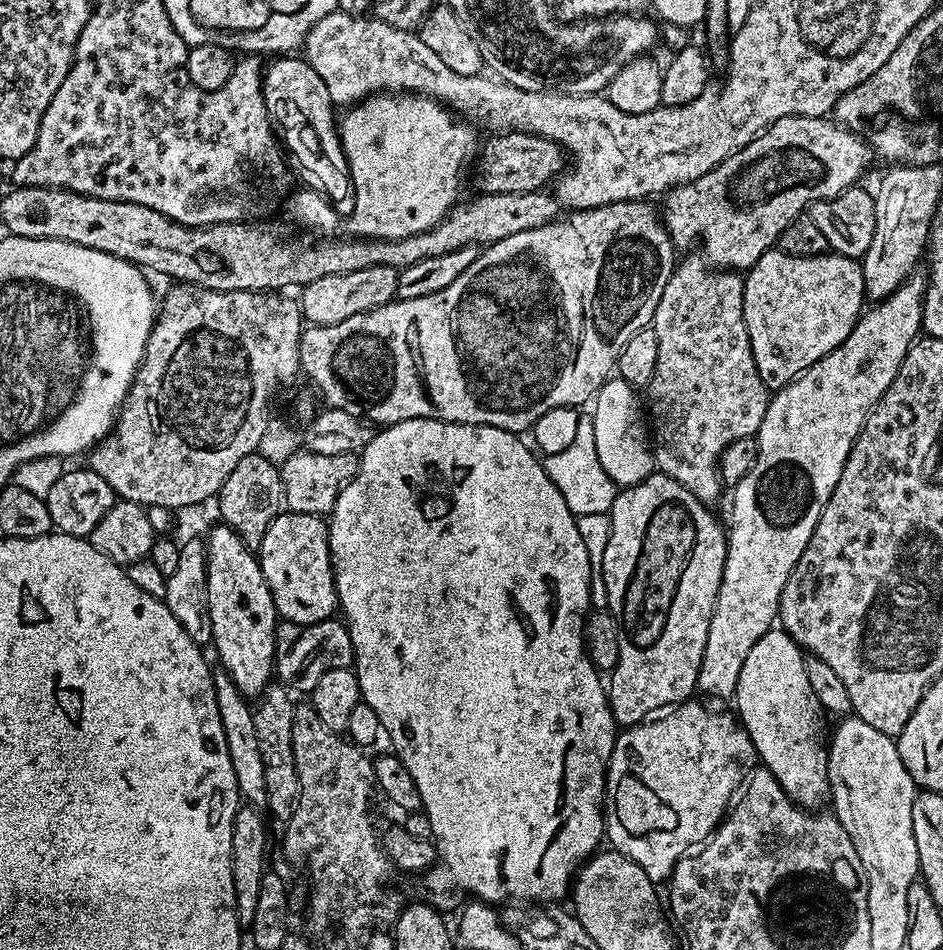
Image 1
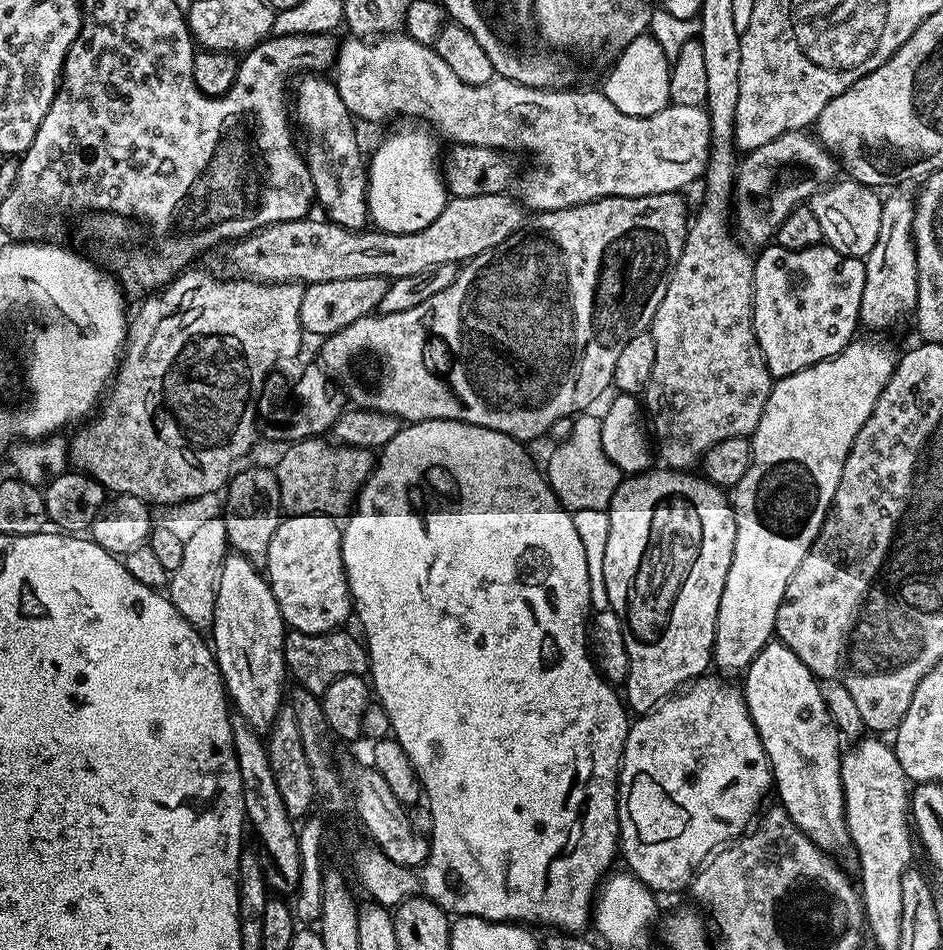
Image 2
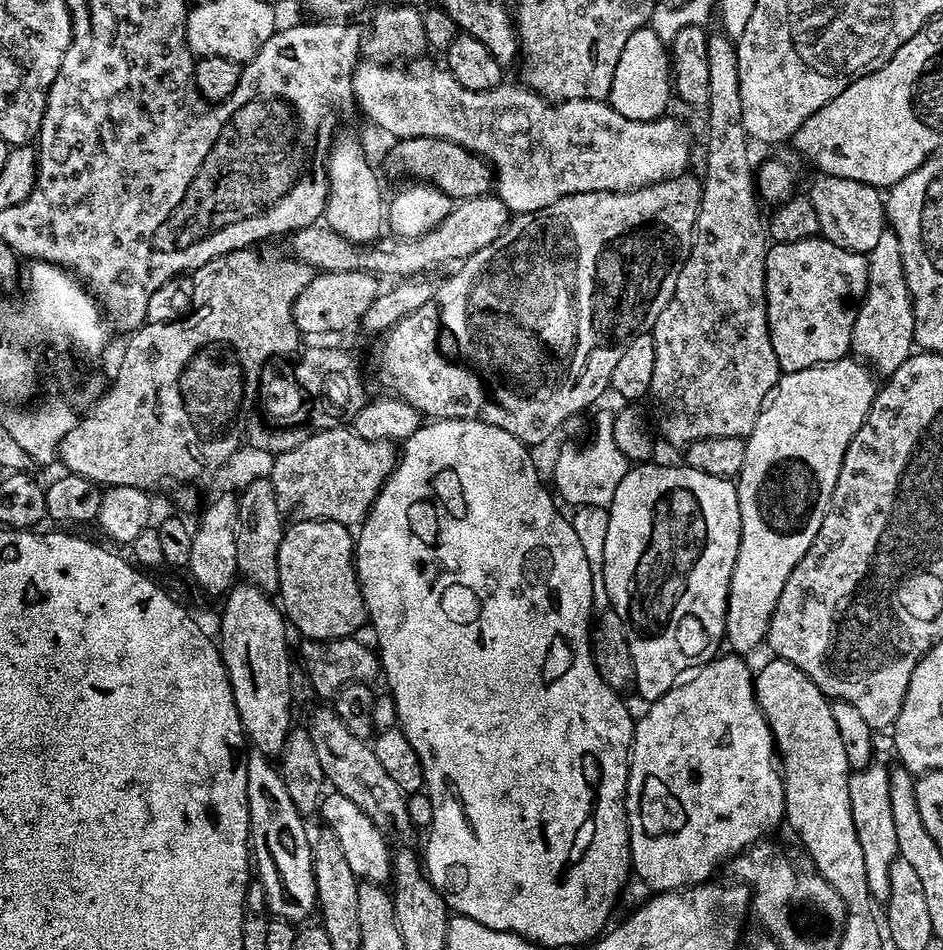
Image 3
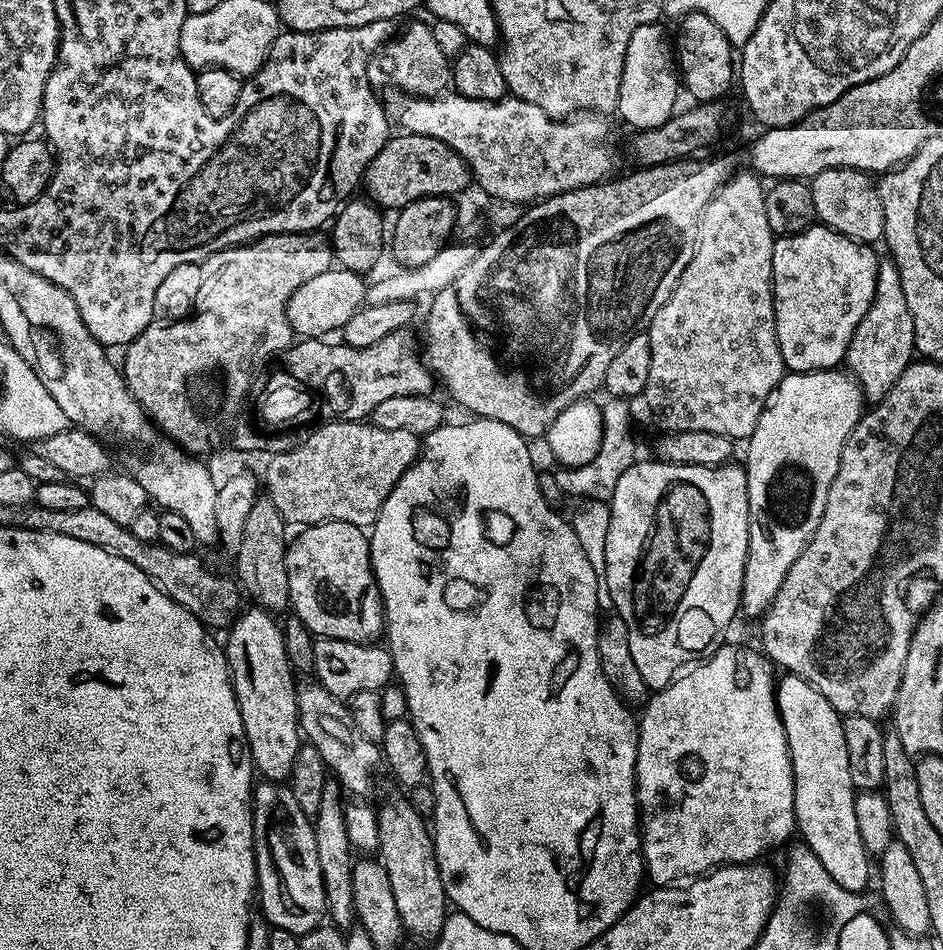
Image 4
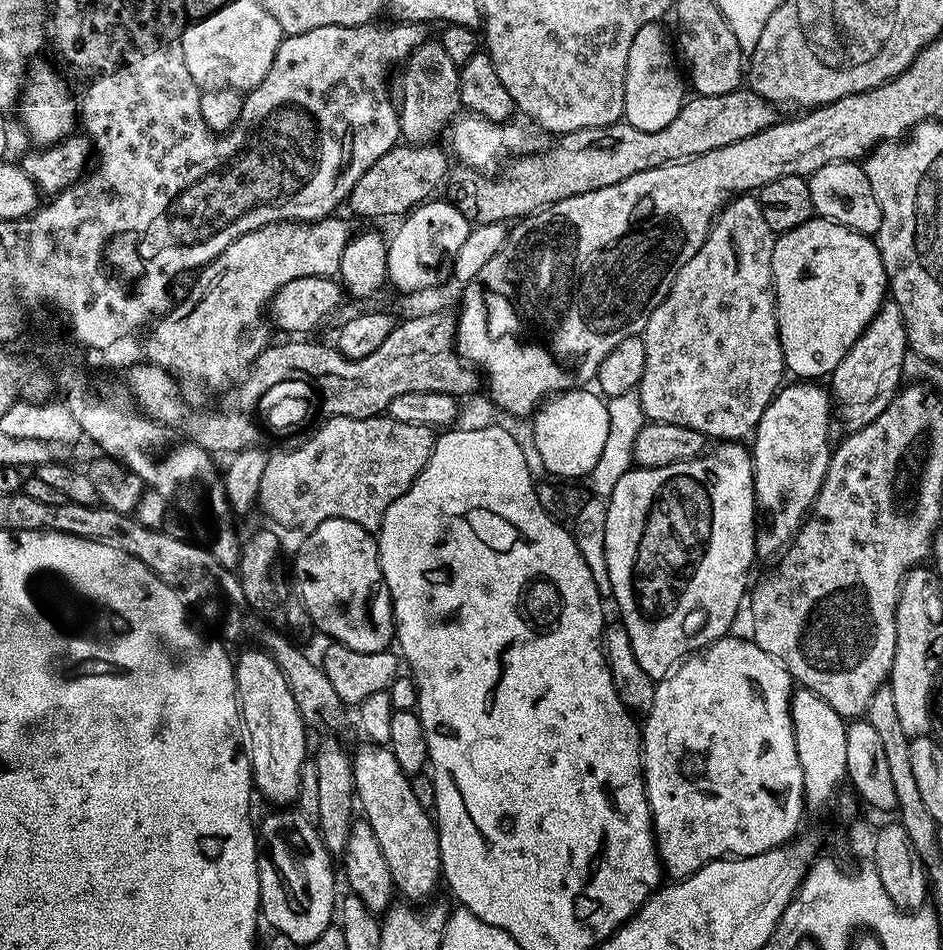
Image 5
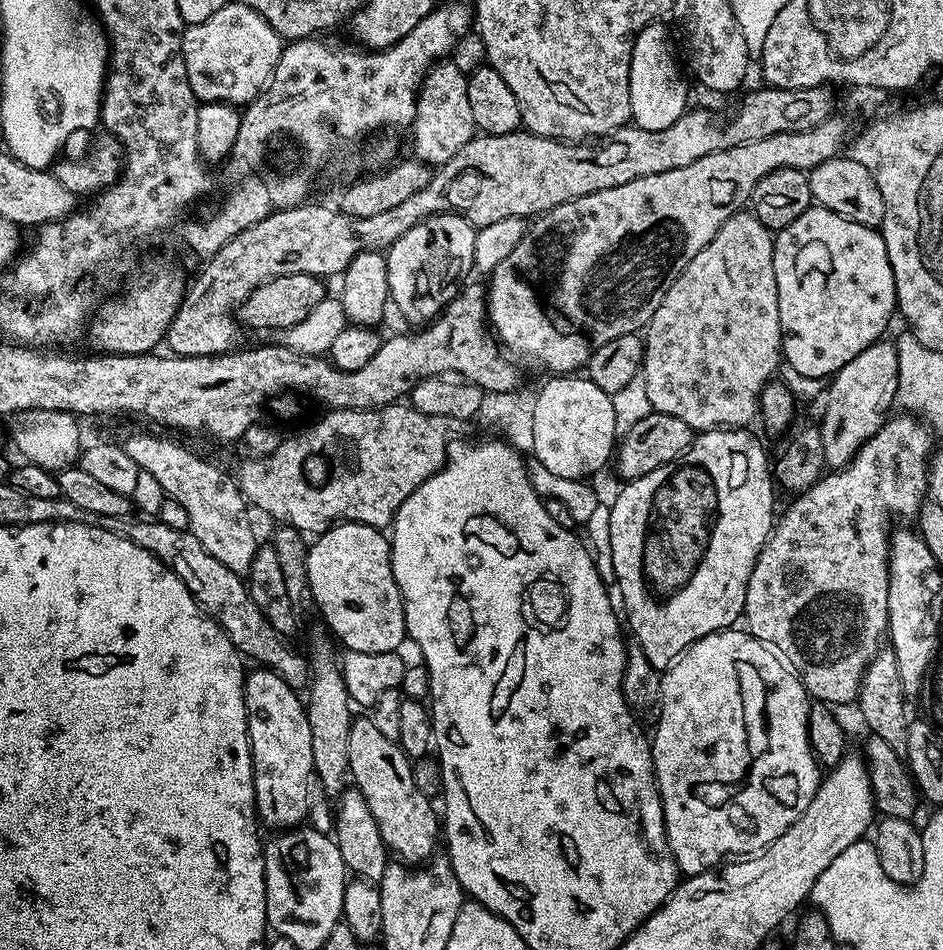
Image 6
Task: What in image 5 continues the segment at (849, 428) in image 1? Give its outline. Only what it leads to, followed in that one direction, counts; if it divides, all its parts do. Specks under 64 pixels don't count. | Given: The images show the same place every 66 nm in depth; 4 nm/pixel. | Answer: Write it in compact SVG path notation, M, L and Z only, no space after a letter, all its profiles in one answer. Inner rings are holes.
M816 382L792 383L796 384L781 387L772 397L750 444L756 507L763 519L768 519L768 532L760 530L756 534L756 554L760 558L779 557L792 543L822 490L834 451L833 441L828 441L834 425L834 404L829 393Z

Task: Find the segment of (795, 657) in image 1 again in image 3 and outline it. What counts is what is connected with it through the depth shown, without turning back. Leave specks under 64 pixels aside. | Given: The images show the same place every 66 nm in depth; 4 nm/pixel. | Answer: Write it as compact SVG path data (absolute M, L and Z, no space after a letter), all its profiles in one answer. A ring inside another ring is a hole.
M772 658L769 661L769 664L761 672L757 671L755 673L754 683L756 686L756 701L760 704L762 714L772 731L772 739L778 753L778 764L784 777L784 814L786 824L789 824L796 831L797 838L804 843L804 848L808 851L809 858L812 859L810 861L811 867L819 872L826 882L830 882L830 886L834 886L834 890L838 890L838 894L842 894L842 898L849 906L851 915L853 917L860 916L867 910L868 904L870 905L868 887L866 886L866 861L864 855L862 855L862 846L858 843L858 834L854 830L854 818L850 814L850 786L848 785L850 769L846 762L846 749L842 746L842 737L838 734L838 725L834 722L834 714L832 713L829 697L825 696L822 690L818 690L818 686L814 686L814 682L810 682L810 678L806 678L806 674L802 674L802 670L798 670L798 666L779 658Z

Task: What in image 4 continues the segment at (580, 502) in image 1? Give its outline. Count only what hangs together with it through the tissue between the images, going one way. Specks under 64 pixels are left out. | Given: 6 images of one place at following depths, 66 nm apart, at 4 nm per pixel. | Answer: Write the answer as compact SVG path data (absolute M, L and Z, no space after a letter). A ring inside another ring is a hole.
M615 398L605 399L602 404L603 426L601 446L592 461L580 467L569 467L560 470L556 476L556 484L568 496L578 496L583 500L611 501L614 486L618 486L618 478L626 474L626 470L637 459L636 444L632 441L632 416L628 413L629 401Z

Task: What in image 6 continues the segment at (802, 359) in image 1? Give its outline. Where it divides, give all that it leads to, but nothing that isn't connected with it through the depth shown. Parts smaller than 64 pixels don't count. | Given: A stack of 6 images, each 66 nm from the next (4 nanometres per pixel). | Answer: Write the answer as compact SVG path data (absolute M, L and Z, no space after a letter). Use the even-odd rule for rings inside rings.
M813 206L802 214L798 214L798 218L794 218L794 222L790 222L790 226L781 228L775 233L772 249L774 250L774 278L778 282L780 346L784 364L794 366L794 370L798 370L798 374L802 374L806 378L823 381L825 378L835 376L838 370L842 370L842 366L846 366L846 362L850 362L850 358L858 358L858 354L862 354L862 350L866 350L866 346L870 346L887 333L884 331L887 330L888 323L892 320L892 312L894 316L897 311L896 287L894 286L894 270L890 270L890 258L886 254L886 242L877 229L867 228L858 222L850 222L830 210Z

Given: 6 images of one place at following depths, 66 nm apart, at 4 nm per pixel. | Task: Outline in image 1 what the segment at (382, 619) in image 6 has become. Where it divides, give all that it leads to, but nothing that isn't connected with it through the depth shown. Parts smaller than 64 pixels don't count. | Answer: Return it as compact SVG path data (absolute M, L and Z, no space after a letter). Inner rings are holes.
M281 511L272 519L258 549L260 569L272 595L277 613L290 624L318 624L337 615L336 578L332 566L332 551L328 545L328 525L321 517Z

